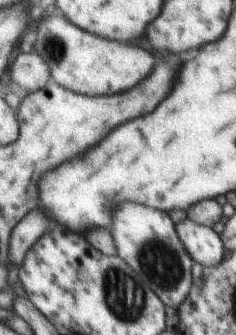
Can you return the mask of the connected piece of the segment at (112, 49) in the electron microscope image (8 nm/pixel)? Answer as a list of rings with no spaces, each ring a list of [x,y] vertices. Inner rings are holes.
[[[50,16],[40,24],[33,50],[46,60],[58,84],[82,95],[106,96],[132,90],[154,68],[154,54],[140,44],[103,38],[74,26],[64,16]]]

